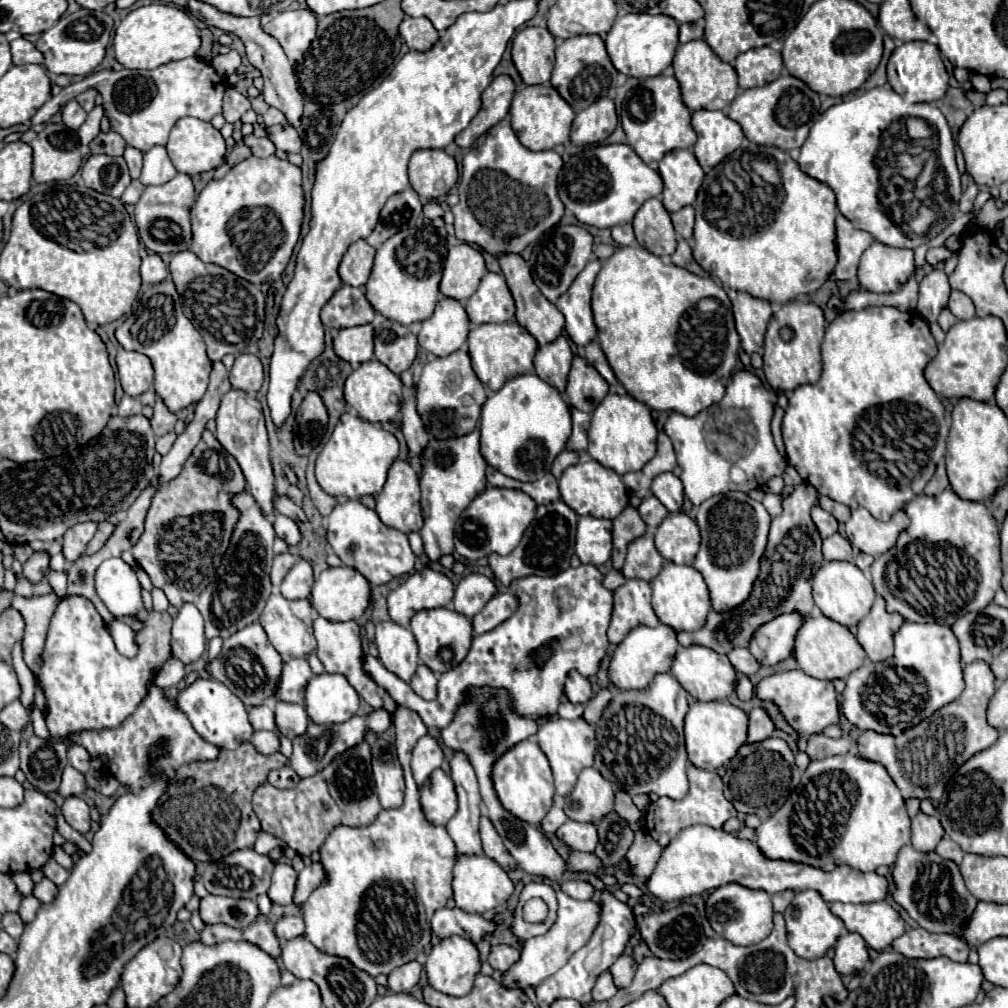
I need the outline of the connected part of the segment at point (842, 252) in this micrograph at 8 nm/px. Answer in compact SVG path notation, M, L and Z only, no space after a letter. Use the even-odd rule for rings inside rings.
M841 213L837 215L837 255L839 255L839 261L835 265L835 271L833 275L841 281L853 281L857 277L857 265L859 265L859 257L863 255L863 251L873 243L873 237L871 233L867 231L861 231L857 229L847 217L843 217Z

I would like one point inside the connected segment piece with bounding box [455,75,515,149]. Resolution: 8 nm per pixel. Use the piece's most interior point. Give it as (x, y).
(497, 97)

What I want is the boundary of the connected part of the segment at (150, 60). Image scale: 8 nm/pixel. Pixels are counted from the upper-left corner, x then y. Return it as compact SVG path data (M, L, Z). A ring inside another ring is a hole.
M153 3L133 9L117 27L113 39L115 57L127 69L155 69L175 59L185 59L195 55L199 45L199 29L193 19L185 11L165 3Z

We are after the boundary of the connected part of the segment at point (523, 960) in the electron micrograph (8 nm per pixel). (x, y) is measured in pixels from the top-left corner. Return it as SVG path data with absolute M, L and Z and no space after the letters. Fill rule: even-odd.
M557 891L557 903L559 903L557 921L551 925L551 929L545 935L531 937L523 943L519 961L515 961L503 973L503 979L501 979L503 987L507 987L507 989L537 987L543 979L547 979L557 969L561 969L567 963L567 959L577 949L581 949L587 943L587 939L591 937L591 931L595 929L595 923L599 923L599 905L593 903L593 901L577 901L563 891Z

